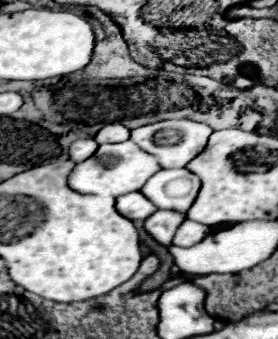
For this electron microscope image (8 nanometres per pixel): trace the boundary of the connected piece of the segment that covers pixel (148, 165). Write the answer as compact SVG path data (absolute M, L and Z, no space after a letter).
M124 141L124 143L110 143L100 145L98 151L76 165L76 169L70 173L68 185L78 193L96 193L96 195L112 195L120 197L130 191L138 191L156 171L160 171L160 163L156 163L154 155L148 155L146 151L140 151L136 143Z

